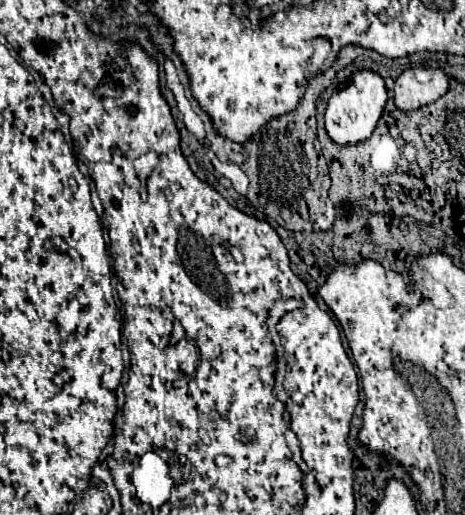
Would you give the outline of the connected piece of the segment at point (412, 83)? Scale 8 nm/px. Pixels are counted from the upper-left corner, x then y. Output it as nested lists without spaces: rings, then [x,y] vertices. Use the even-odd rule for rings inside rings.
[[[439,68],[405,70],[393,88],[393,102],[399,110],[409,112],[435,102],[449,88],[447,76]]]

